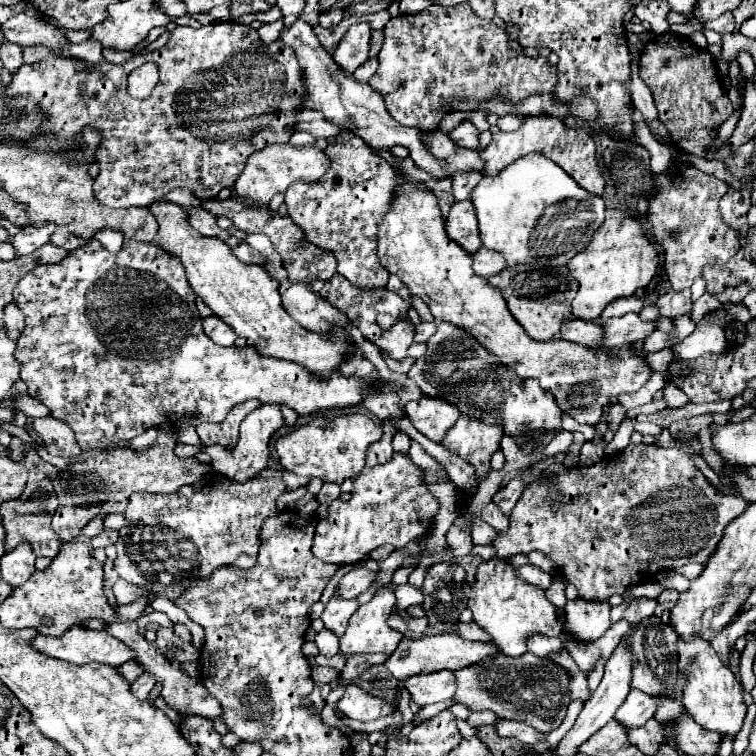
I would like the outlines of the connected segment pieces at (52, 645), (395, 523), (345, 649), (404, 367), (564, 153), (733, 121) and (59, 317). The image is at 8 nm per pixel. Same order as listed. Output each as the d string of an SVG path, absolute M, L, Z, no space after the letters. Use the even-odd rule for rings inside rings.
M79 625L69 627L69 631L61 637L37 635L33 647L49 657L77 665L99 661L119 667L125 661L135 659L133 651L129 651L129 647L125 647L125 643L121 643L119 639L111 637L105 631L91 631Z
M395 453L385 465L365 467L363 473L353 479L355 491L351 499L333 501L327 519L319 521L311 547L313 555L325 563L353 565L379 545L391 543L399 551L409 541L425 535L439 503L421 481L421 475L421 469L401 453Z
M383 589L369 603L361 605L349 619L345 635L339 639L339 653L347 657L357 653L393 653L403 637L387 625L387 617L393 613L393 603L393 593Z
M382 351L382 356L389 369L397 373L407 373L415 362L415 359L411 357L406 357L402 361L396 361L395 359L391 358L387 351Z
M529 117L513 133L503 133L503 131L493 133L493 139L491 139L489 147L481 151L481 157L485 161L485 175L497 175L497 173L501 173L501 169L505 169L517 157L523 157L523 155L529 155L529 153L535 153L535 151L541 151L551 161L555 161L585 191L589 191L593 195L603 195L605 179L603 179L599 163L597 163L597 147L595 147L593 137L585 129L567 127L563 121L549 119L549 117L545 117L545 119Z
M742 107L739 109L734 109L733 115L721 125L718 131L718 139L720 142L726 142L730 139L733 131L736 127L737 122L739 121L739 115L741 115Z
M91 239L91 241L89 241L89 243L87 243L87 245L83 245L83 247L79 247L79 249L75 249L75 251L71 251L71 253L69 253L69 257L67 257L67 259L63 259L63 261L61 261L61 263L57 263L57 265L41 265L41 267L35 267L35 269L33 269L33 271L29 271L29 273L27 273L27 275L25 275L25 277L23 277L23 279L21 279L21 281L19 281L19 283L17 283L17 287L15 287L15 291L13 291L13 297L15 297L15 301L17 301L17 305L19 305L19 309L21 309L21 311L23 311L23 313L25 313L25 323L27 323L27 325L25 325L25 331L23 331L23 335L21 335L21 339L19 339L19 341L17 341L17 349L15 349L15 359L17 359L17 361L19 361L19 363L21 363L21 381L23 381L23 383L25 383L25 385L27 385L27 393L29 393L29 395L31 395L31 397L35 397L35 399L39 399L39 401L41 401L41 403L43 403L43 405L47 405L47 407L49 407L49 411L51 411L51 415L53 415L53 417L55 417L55 419L61 419L61 421L65 421L65 423L67 423L67 425L69 425L69 427L71 427L71 429L73 429L73 431L75 431L75 437L77 437L77 443L79 443L79 447L81 447L81 449L83 449L83 451L87 451L87 449L109 449L109 447L125 447L125 445L129 445L129 441L131 441L131 439L133 439L133 437L137 437L137 435L141 435L141 433L143 433L143 431L145 431L145 429L149 429L149 427L161 427L161 429L163 429L163 427L169 427L169 425L173 425L173 429L171 429L171 431L175 431L175 433L179 433L179 431L181 431L181 429L175 429L175 427L189 427L189 425L197 425L197 423L203 423L203 421L207 421L207 423L223 423L223 419L225 419L225 415L227 415L227 413L229 413L229 411L231 411L231 409L233 409L233 407L235 407L235 405L237 405L237 403L243 403L243 401L247 401L247 399L257 399L257 401L261 401L261 403L279 403L279 405L287 405L287 407L291 407L291 409L295 409L295 411L297 411L297 413L299 413L299 415L313 415L313 413L319 413L319 411L325 411L325 409L345 409L345 407L353 407L353 405L361 405L361 403L363 403L363 395L365 395L365 393L367 393L367 391L385 391L385 393L399 393L399 389L401 389L401 385L391 385L391 383L387 383L387 381L385 381L385 379L379 379L379 381L375 381L375 383L373 383L373 381L361 381L361 379L349 379L349 377L343 377L343 375L341 375L341 371L333 371L333 375L331 375L331 377L329 377L329 379L317 379L317 375L309 375L309 371L305 371L305 367L297 367L297 363L285 363L285 359L269 359L269 357L263 357L263 355L257 355L257 351L253 351L253 347L235 347L235 345L231 345L231 347L221 347L221 345L215 345L215 343L213 343L213 341L211 341L211 339L209 339L209 337L207 337L207 335L205 335L205 333L203 333L203 327L201 327L201 317L199 317L199 311L197 311L197 307L195 307L195 295L193 295L193 289L191 289L191 287L189 287L189 283L187 283L187 279L185 279L185 267L181 267L181 261L179 261L179 259L173 259L173 255L165 255L165 251L161 251L161 247L157 247L157 245L155 245L155 243L143 243L143 241L133 241L133 239L125 239L125 241L123 241L123 249L121 249L121 251L119 251L119 253L109 253L109 251L107 251L107 249L105 249L105 247L103 247L103 245L101 245L101 243L99 243L99 241L95 241L95 239ZM153 249L155 249L155 251L159 251L159 253L155 253L155 255L157 255L157 257L159 257L159 267L157 267L157 269L153 269ZM149 275L157 275L157 277L159 277L159 279L157 279L157 285L149 285ZM127 297L129 297L129 299L133 299L133 301L135 301L135 305L133 305L133 307L131 307L131 309L127 309L127 305L121 305L121 301L125 301L125 299L127 299Z

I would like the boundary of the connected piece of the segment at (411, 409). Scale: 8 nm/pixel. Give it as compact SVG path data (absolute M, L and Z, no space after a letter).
M421 397L405 405L405 415L419 433L423 433L427 439L435 443L441 443L441 439L445 437L449 427L453 427L453 423L459 419L461 413L451 403Z

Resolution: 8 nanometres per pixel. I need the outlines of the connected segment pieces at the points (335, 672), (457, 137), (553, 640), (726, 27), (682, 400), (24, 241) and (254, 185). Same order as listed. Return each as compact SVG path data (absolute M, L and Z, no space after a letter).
M313 667L311 675L313 675L313 683L331 683L337 677L341 677L341 669L335 669L335 667L317 669L317 667Z
M463 119L457 129L453 129L449 133L449 137L453 139L453 143L457 143L459 147L467 147L467 149L477 149L479 147L479 131L475 129L475 125L467 119Z
M531 635L529 637L529 651L537 657L547 657L553 651L563 649L563 643L559 637L547 637L547 635Z
M727 11L727 13L723 13L723 15L719 17L719 21L709 21L709 23L705 23L705 27L717 31L719 35L723 35L723 33L731 33L733 27L735 27L735 23L733 23L733 13Z
M675 383L665 385L665 399L667 399L669 407L685 407L689 403L689 397Z
M43 225L43 227L23 227L13 239L11 239L11 245L15 249L15 255L21 257L21 255L27 255L27 253L33 253L35 249L39 249L41 245L49 243L49 237L53 235L55 231L55 225Z
M291 143L285 145L269 145L259 153L253 153L245 165L245 171L235 181L237 197L243 201L251 201L257 205L267 205L275 193L285 193L287 187L295 179L319 179L329 169L329 159L325 159L323 149L317 145L293 147Z

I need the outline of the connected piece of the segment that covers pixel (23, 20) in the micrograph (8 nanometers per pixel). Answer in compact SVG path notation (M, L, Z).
M13 15L3 23L3 35L9 43L17 43L21 47L27 45L45 45L55 53L65 53L69 39L57 31L53 25L45 25L39 17L29 15Z

